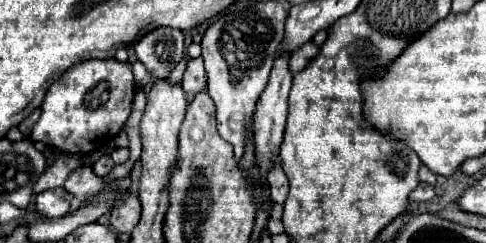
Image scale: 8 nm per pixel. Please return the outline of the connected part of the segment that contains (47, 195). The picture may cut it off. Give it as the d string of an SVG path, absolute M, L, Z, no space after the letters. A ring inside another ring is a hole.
M64 188L44 190L36 196L36 210L42 212L46 218L62 218L72 204L72 194Z

